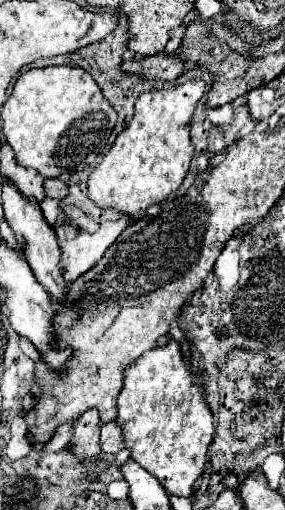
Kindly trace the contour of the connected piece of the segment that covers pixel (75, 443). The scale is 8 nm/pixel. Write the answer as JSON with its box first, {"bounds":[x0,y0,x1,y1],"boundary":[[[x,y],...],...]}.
{"bounds":[70,408,100,458],"boundary":[[[90,408],[86,410],[80,418],[78,418],[78,424],[76,424],[76,434],[70,442],[70,450],[80,456],[80,458],[86,458],[86,456],[96,456],[100,454],[100,414],[96,408]]]}

